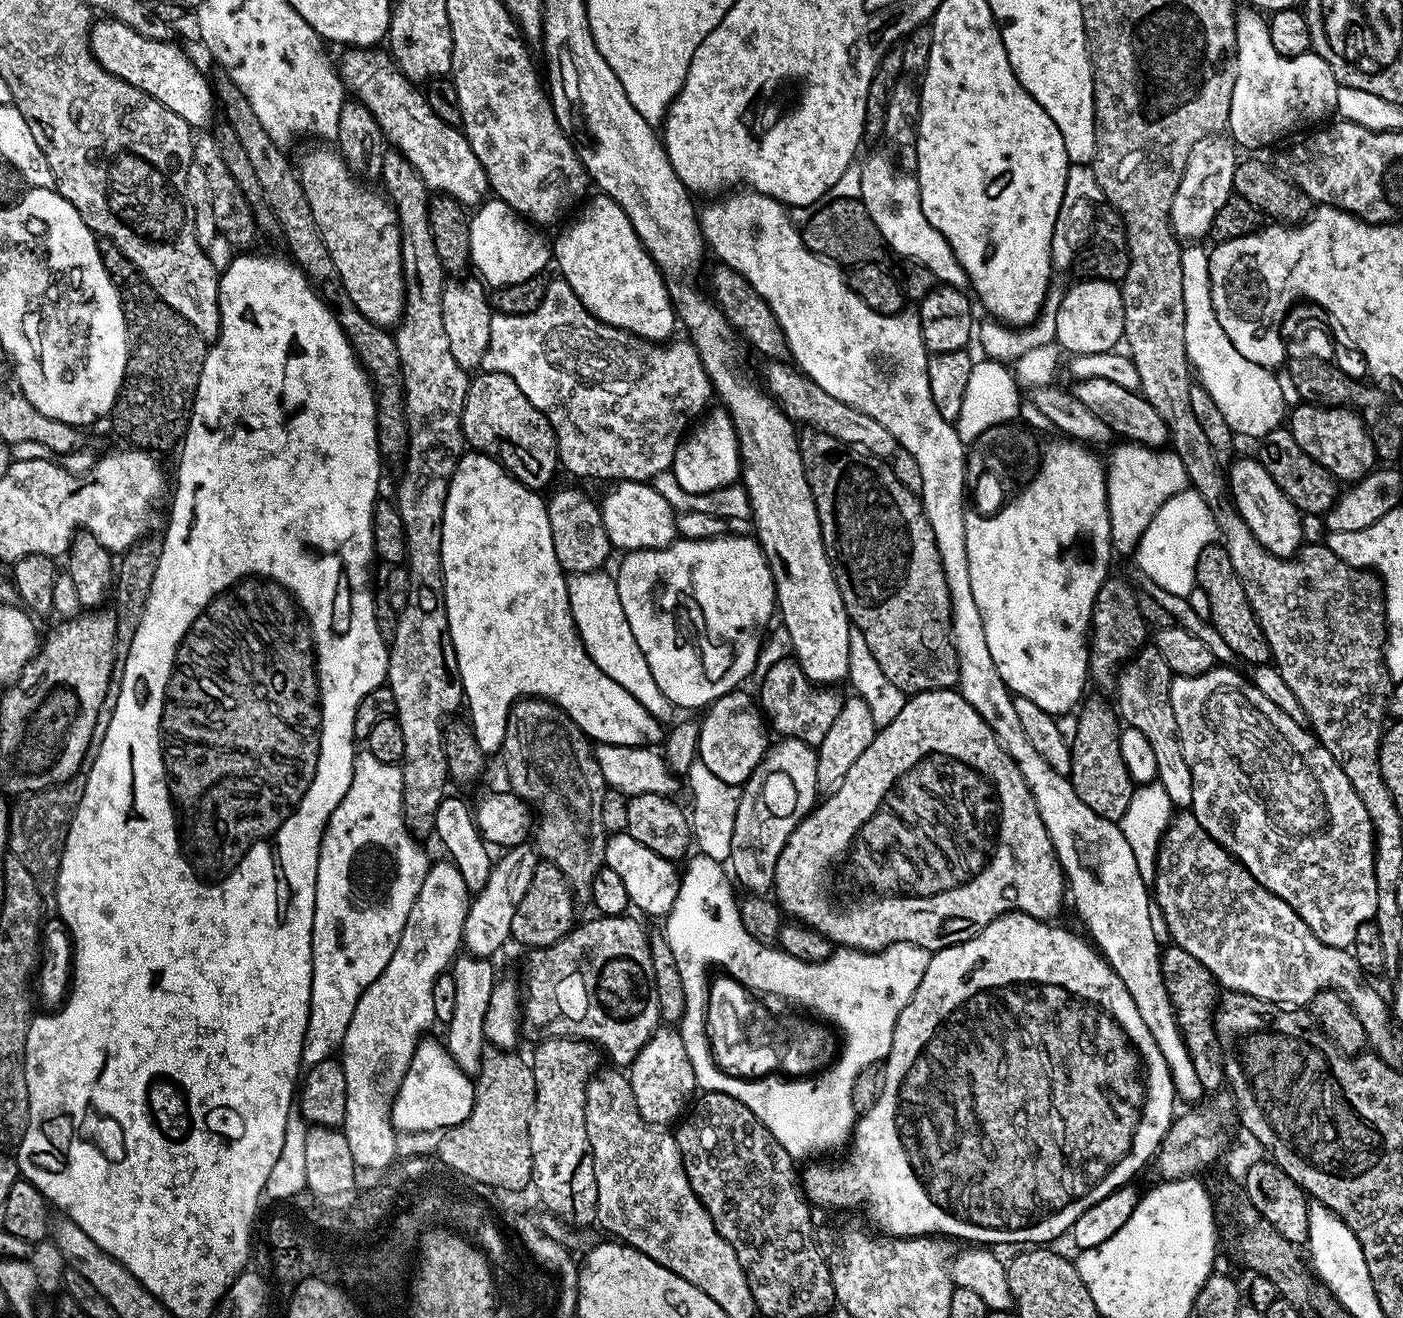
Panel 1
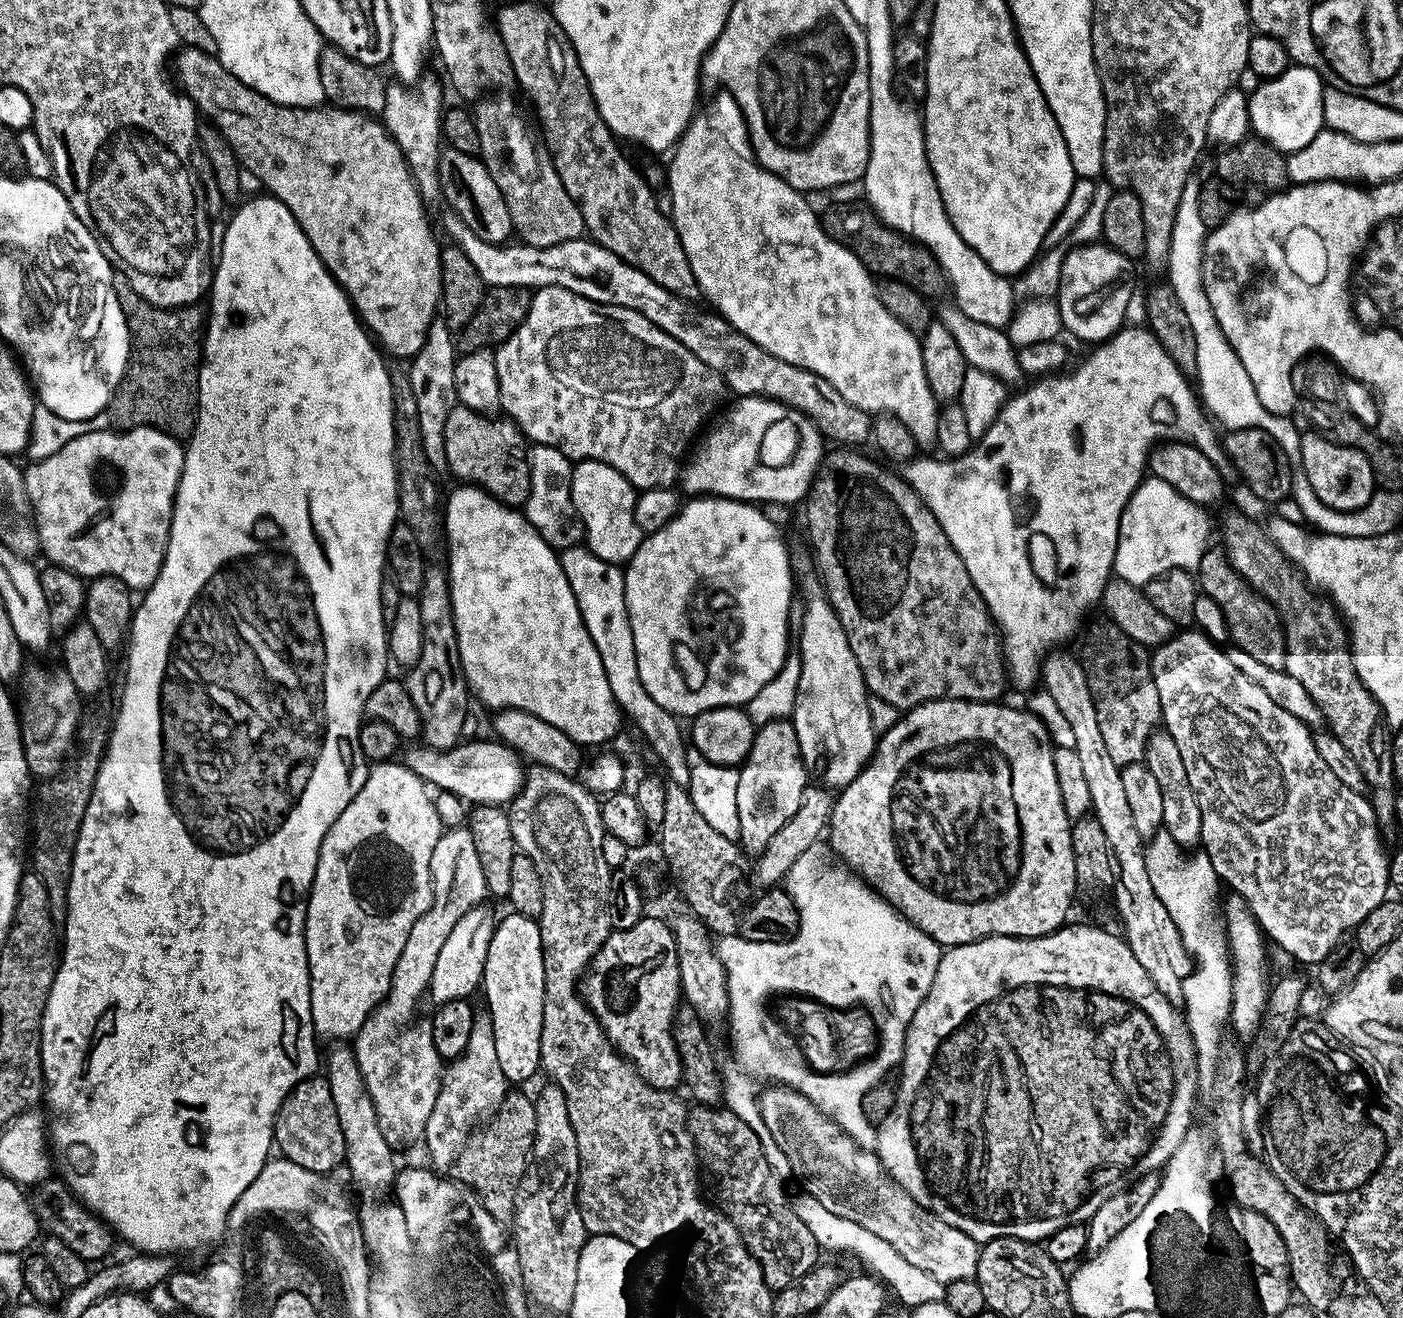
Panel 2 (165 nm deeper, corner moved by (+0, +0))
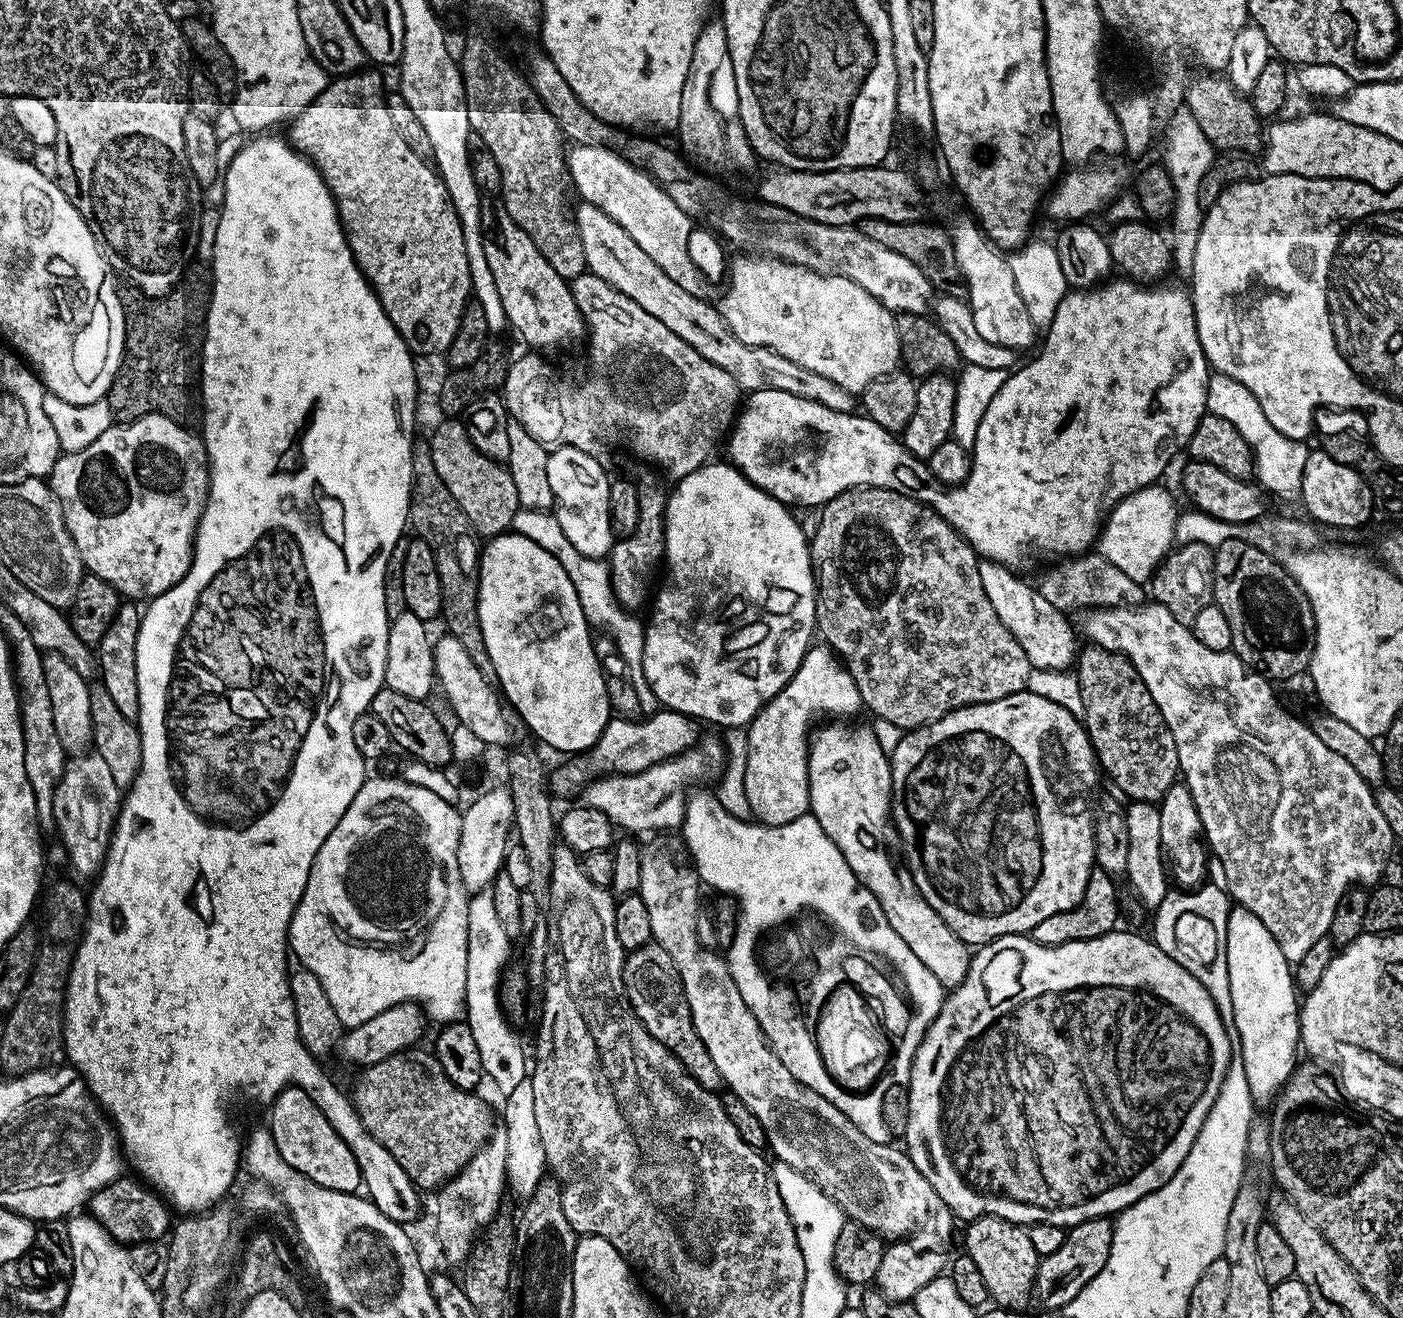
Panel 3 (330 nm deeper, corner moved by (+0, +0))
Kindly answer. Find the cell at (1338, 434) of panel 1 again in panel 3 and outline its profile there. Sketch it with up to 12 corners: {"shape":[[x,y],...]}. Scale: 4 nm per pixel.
{"shape":[[1308,453],[1300,500],[1320,526],[1360,528],[1374,513],[1362,474]]}

